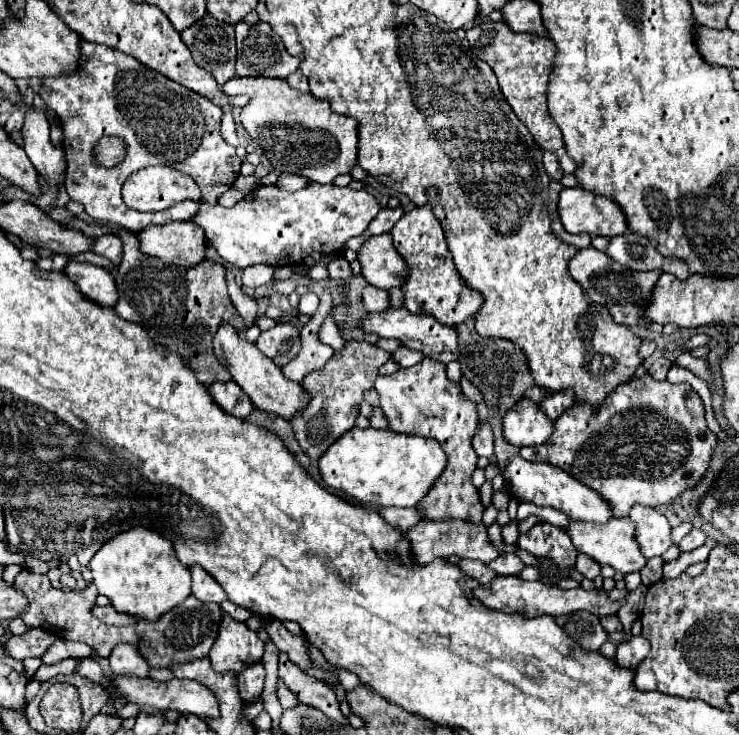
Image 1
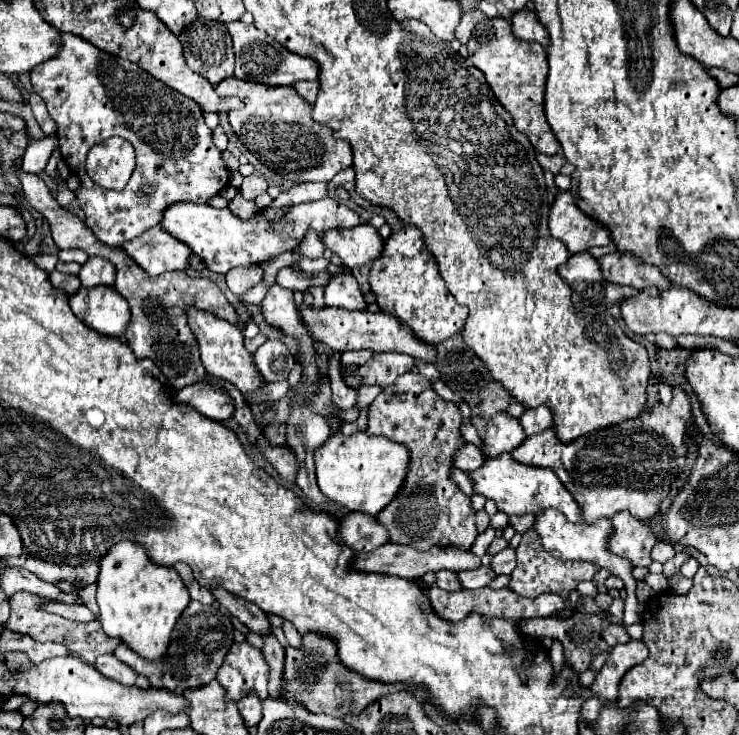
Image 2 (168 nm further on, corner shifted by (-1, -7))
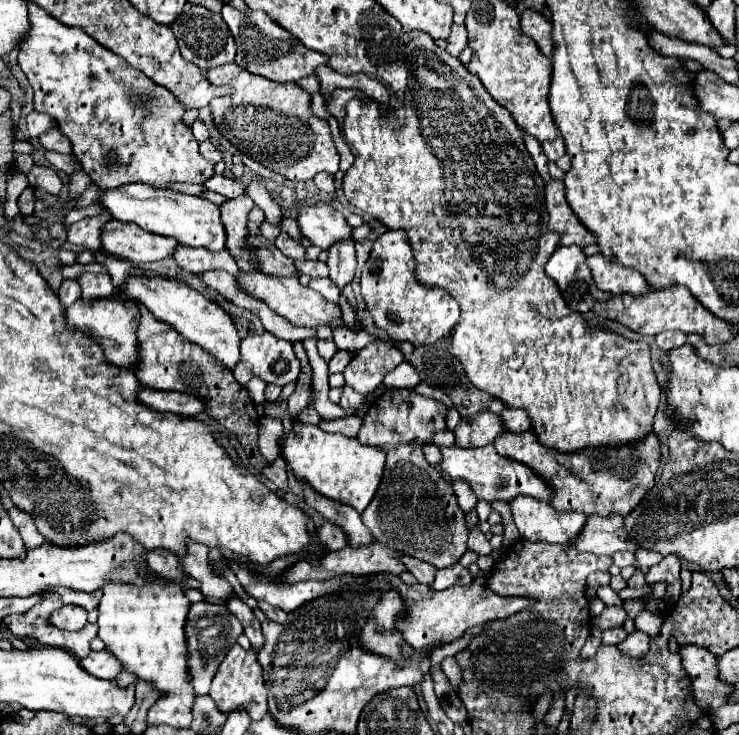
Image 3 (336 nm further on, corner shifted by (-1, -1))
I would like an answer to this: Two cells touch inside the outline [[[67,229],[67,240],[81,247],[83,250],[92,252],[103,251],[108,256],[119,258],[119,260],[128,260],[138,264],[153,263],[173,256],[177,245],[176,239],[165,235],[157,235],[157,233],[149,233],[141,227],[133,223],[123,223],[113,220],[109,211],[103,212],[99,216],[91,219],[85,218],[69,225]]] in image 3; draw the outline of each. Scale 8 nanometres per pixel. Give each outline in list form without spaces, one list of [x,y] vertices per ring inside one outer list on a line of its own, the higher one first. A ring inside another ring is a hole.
[[[109,211],[103,212],[99,216],[91,219],[85,218],[69,225],[67,229],[67,240],[81,247],[83,250],[92,252],[101,251],[101,228],[107,221],[113,220]]]
[[[111,220],[101,228],[101,251],[138,264],[171,257],[178,244],[172,237],[149,233],[133,223]]]

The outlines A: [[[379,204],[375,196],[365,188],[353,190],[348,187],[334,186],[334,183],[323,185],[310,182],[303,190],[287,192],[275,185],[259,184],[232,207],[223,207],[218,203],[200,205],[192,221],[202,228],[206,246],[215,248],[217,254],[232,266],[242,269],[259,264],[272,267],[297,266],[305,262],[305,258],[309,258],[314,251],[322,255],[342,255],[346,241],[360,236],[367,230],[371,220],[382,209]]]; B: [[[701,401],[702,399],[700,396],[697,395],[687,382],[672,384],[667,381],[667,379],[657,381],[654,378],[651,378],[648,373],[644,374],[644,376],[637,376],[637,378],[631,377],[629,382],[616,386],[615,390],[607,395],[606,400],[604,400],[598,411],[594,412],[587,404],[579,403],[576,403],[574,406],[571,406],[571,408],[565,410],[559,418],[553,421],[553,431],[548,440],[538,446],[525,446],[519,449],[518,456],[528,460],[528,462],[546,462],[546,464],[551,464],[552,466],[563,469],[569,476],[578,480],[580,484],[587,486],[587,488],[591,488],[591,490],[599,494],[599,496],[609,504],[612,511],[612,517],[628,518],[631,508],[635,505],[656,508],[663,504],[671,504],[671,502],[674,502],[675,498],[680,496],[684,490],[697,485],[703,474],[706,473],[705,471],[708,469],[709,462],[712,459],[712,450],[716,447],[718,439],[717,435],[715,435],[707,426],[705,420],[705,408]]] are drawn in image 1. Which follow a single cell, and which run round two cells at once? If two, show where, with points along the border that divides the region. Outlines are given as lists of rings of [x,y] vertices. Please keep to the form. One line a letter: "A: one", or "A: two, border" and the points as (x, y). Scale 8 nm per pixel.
A: one
B: one

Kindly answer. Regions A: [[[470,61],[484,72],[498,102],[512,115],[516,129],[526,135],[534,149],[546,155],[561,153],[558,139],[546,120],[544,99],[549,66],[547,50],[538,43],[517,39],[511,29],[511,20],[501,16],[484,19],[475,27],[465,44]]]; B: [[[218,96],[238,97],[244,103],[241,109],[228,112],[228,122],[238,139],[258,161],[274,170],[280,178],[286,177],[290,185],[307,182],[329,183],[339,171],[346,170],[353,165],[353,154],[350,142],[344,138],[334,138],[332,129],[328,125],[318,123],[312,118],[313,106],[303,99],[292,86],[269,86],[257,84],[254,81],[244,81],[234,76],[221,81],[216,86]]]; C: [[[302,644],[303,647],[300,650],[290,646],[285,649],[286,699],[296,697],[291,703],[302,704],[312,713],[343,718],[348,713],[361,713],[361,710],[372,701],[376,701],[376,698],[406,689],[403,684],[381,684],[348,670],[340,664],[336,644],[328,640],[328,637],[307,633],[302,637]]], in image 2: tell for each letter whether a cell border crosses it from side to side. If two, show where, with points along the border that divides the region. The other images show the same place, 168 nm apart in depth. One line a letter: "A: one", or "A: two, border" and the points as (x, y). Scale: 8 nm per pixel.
A: one
B: one
C: one

